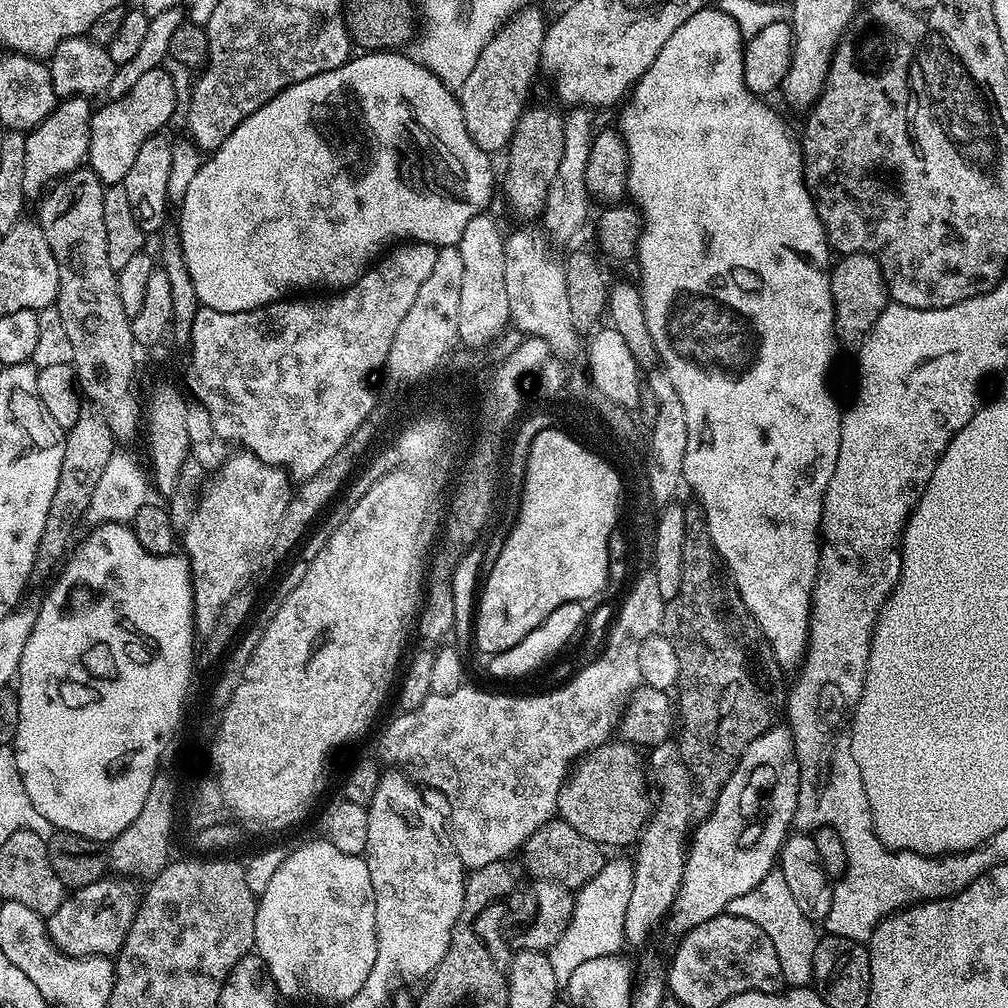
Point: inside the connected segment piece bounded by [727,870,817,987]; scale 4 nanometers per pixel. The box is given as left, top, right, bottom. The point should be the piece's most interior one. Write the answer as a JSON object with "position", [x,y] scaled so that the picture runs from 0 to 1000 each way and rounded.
{"position":[765,898]}

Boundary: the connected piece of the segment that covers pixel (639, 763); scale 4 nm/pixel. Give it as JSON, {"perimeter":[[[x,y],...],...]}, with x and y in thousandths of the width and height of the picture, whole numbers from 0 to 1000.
{"perimeter":[[[611,732],[602,738],[594,738],[587,745],[579,747],[564,765],[560,779],[556,781],[556,791],[552,797],[555,809],[573,827],[585,831],[589,836],[607,841],[630,838],[635,831],[645,809],[645,778],[641,773],[641,758],[630,741]]]}

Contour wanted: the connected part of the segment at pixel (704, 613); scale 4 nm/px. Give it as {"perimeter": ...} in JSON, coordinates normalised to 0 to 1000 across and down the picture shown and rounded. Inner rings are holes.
{"perimeter":[[[685,530],[681,534],[677,546],[677,577],[673,589],[660,598],[657,623],[660,628],[666,629],[669,649],[673,649],[673,714],[679,717],[673,741],[680,754],[685,756],[689,785],[708,792],[732,760],[740,740],[744,740],[748,732],[763,726],[771,717],[770,709],[773,706],[775,709],[780,698],[780,667],[775,663],[756,621],[748,609],[740,605],[740,597],[736,597],[718,555],[701,530]]]}

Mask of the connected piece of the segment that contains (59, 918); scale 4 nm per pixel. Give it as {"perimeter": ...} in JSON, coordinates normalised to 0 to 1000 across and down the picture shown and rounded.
{"perimeter":[[[104,871],[93,875],[89,879],[81,879],[74,882],[70,887],[64,888],[62,899],[54,903],[54,907],[47,910],[48,929],[56,937],[60,943],[66,948],[105,948],[114,949],[120,938],[125,935],[125,927],[135,910],[137,900],[136,890],[131,890],[131,885],[123,877],[115,873]]]}

